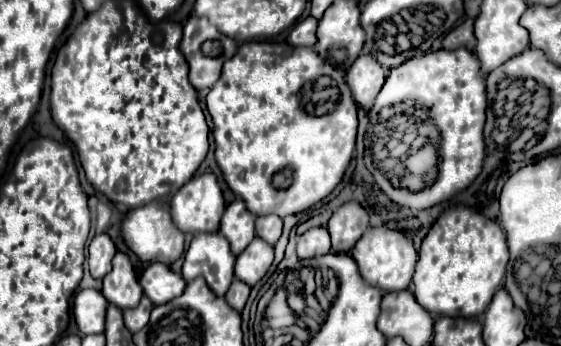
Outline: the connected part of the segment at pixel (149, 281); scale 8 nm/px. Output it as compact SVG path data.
M150 263L140 277L140 285L144 289L144 295L154 305L164 305L184 291L186 281L170 267L164 267L162 263Z

